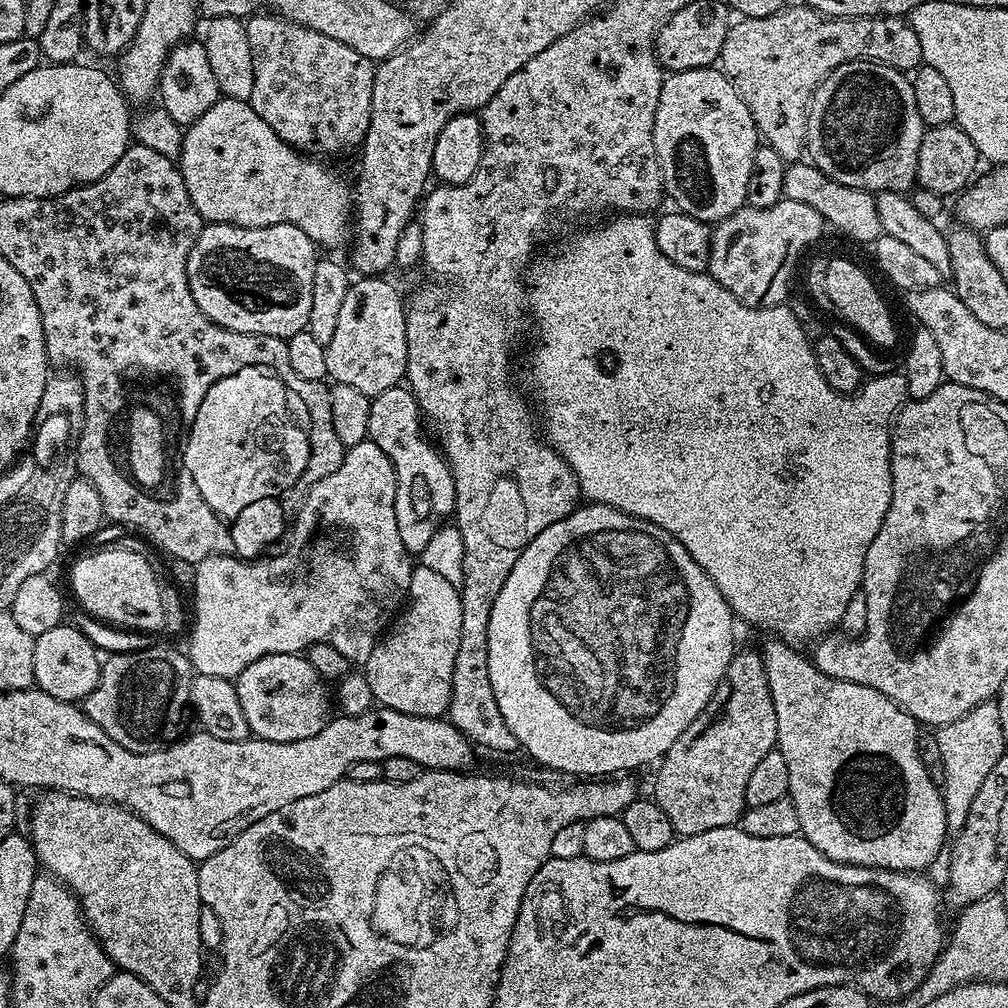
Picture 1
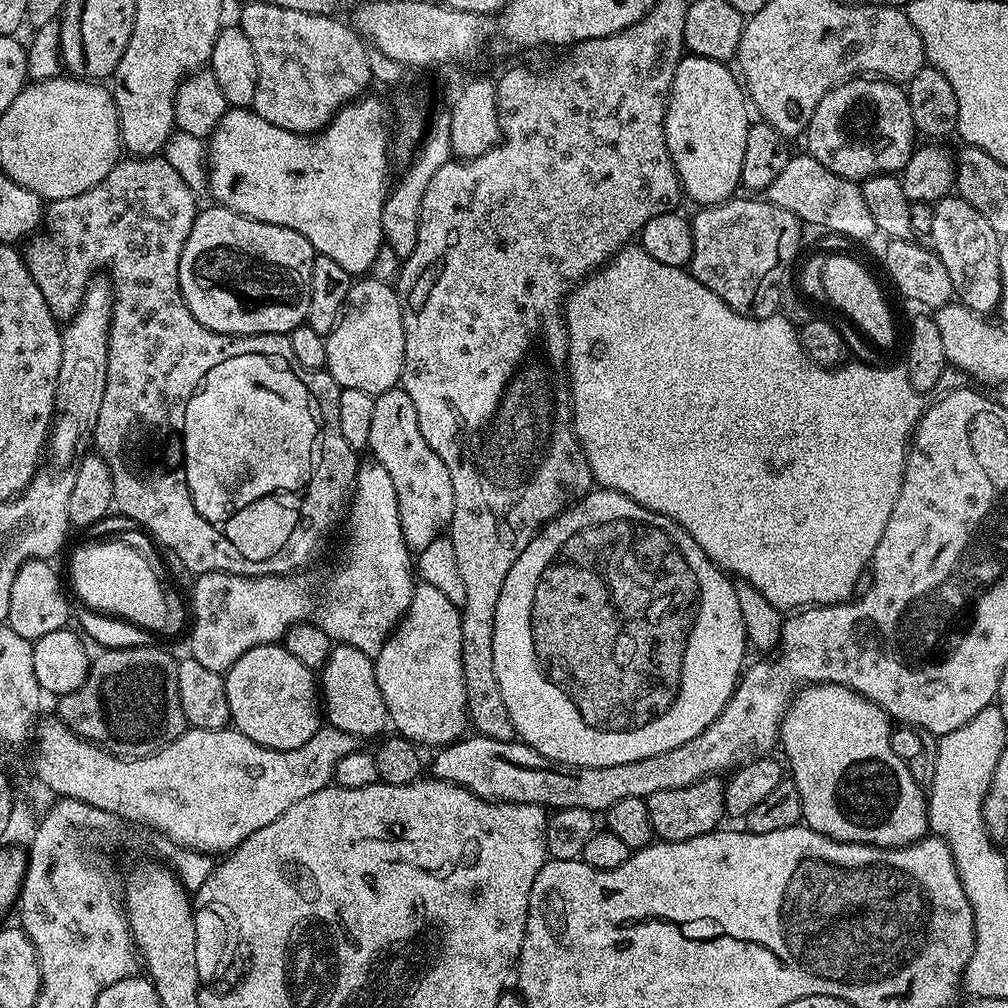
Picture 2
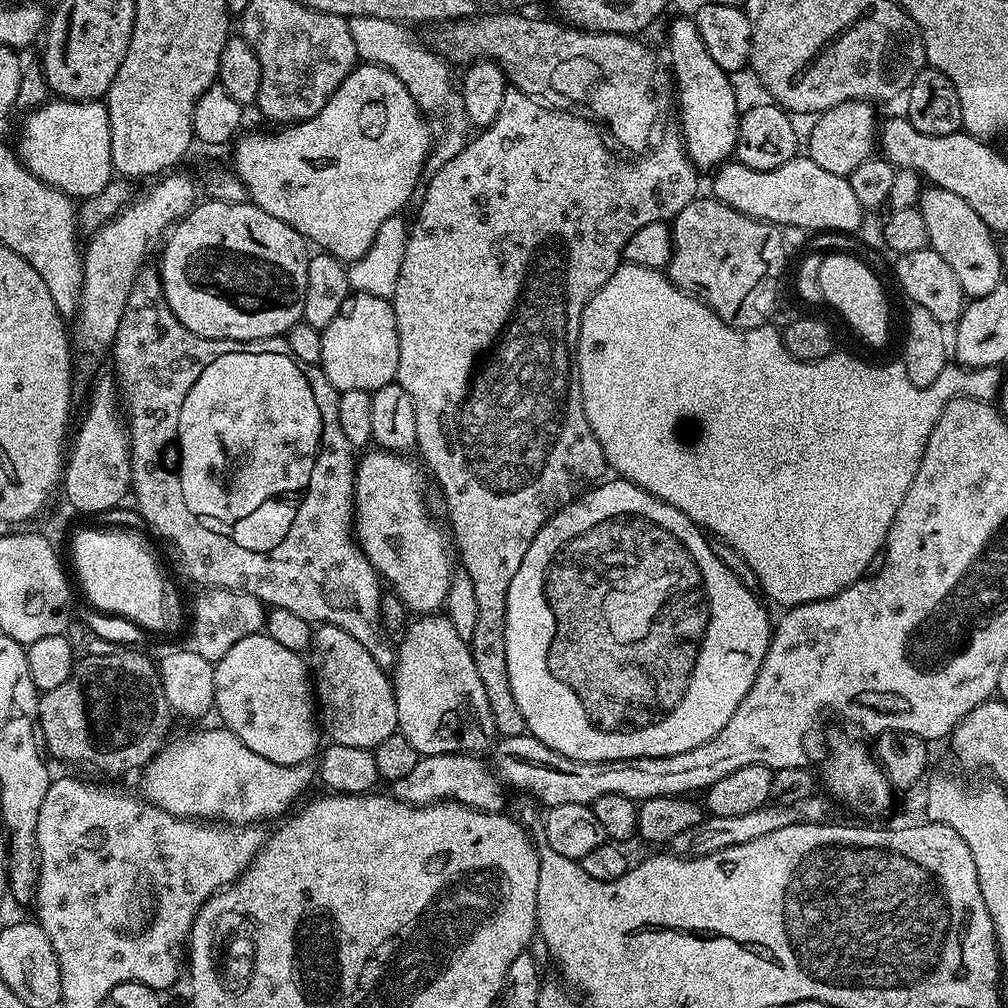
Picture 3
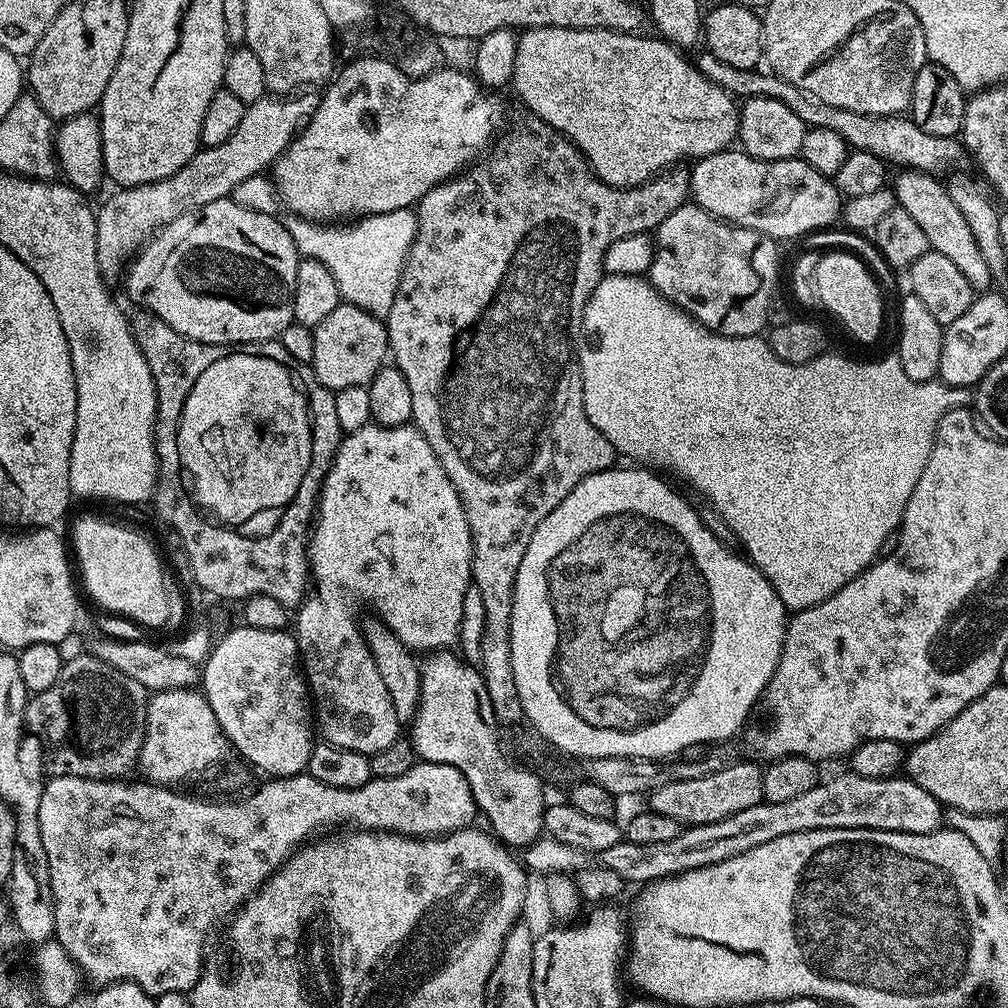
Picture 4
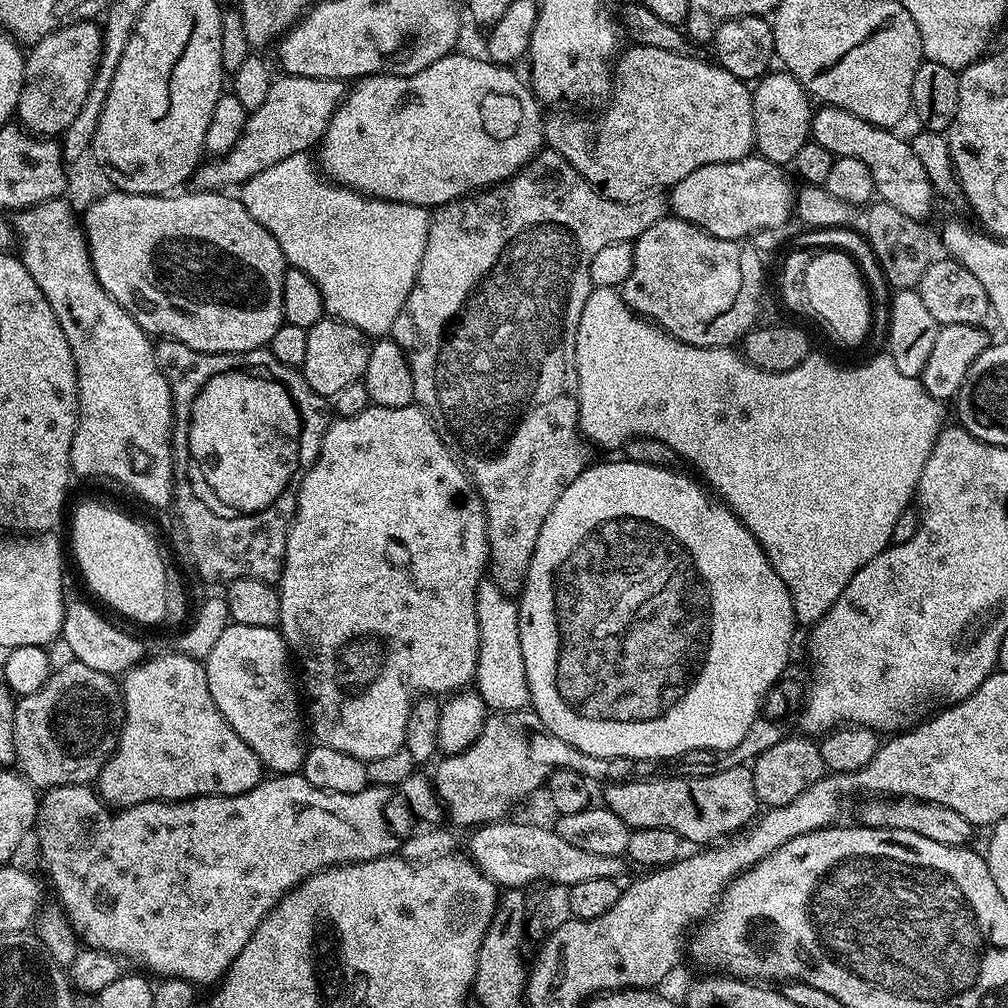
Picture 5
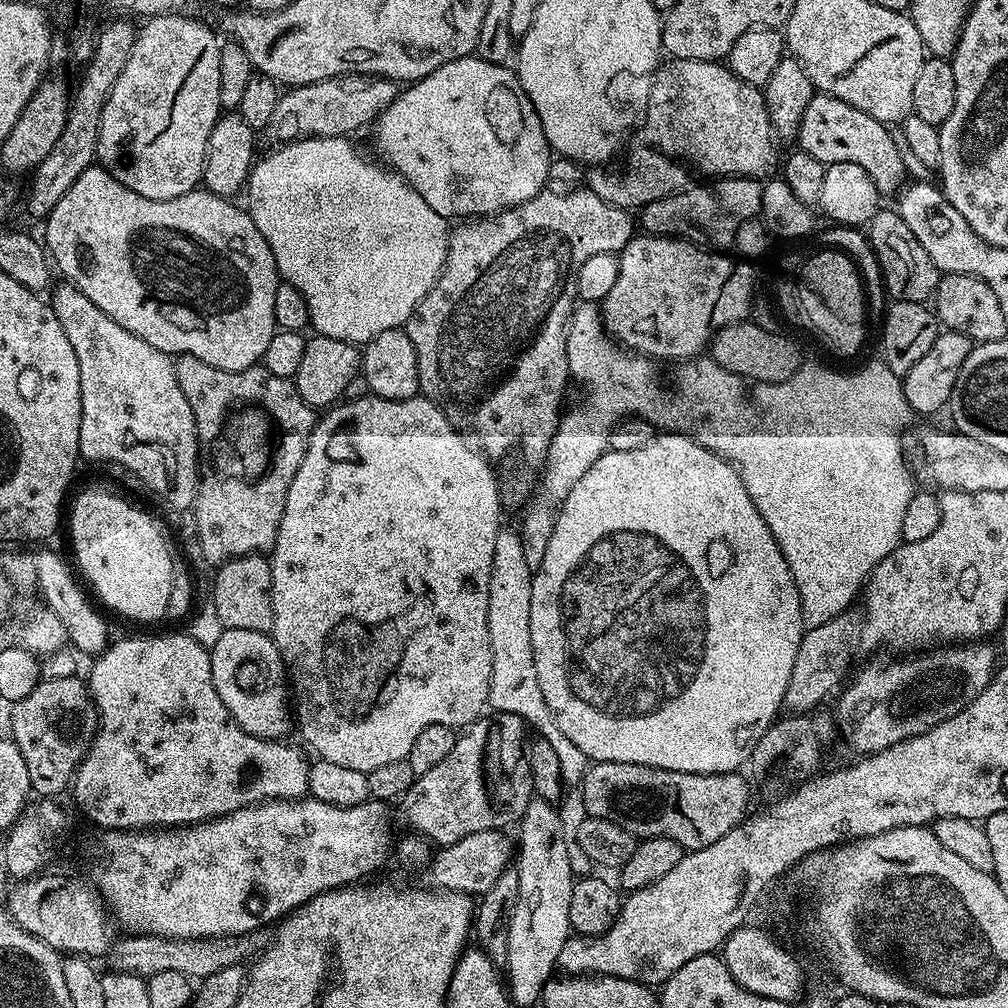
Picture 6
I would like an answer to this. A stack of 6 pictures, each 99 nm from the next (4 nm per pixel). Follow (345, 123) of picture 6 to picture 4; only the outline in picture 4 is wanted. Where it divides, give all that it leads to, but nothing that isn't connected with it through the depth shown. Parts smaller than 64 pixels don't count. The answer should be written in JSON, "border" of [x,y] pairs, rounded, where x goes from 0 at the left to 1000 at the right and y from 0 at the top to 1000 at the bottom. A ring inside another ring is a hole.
{"border":[[[306,89],[301,93],[286,93],[281,97],[263,97],[245,104],[240,113],[240,121],[236,121],[236,129],[232,129],[232,133],[228,133],[228,137],[224,141],[220,141],[220,145],[199,146],[198,150],[192,153],[192,157],[188,157],[188,161],[185,161],[185,165],[181,165],[181,169],[169,173],[169,177],[115,188],[115,191],[95,210],[97,264],[104,279],[111,280],[115,273],[118,275],[135,251],[160,226],[173,220],[173,216],[181,216],[181,212],[191,210],[200,204],[208,204],[208,200],[225,198],[236,185],[236,181],[244,181],[244,177],[252,177],[265,172],[276,156],[290,144],[290,140],[294,138],[298,128],[306,122],[306,118],[317,103],[317,95],[312,92],[313,90]]]}

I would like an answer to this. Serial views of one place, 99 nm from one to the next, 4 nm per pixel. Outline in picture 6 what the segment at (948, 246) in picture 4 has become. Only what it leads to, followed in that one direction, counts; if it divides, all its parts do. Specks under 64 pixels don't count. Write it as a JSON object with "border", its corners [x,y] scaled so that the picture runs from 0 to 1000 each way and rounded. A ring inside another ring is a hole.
{"border":[[[810,93],[807,94],[804,105],[800,105],[800,113],[796,113],[792,147],[793,150],[812,157],[812,161],[819,165],[840,159],[847,161],[847,165],[855,165],[855,169],[863,173],[867,185],[871,185],[874,195],[885,196],[899,183],[897,178],[899,155],[890,136],[888,139],[881,131],[884,131],[882,124],[863,117],[863,113],[855,113],[855,109],[826,95]]]}

